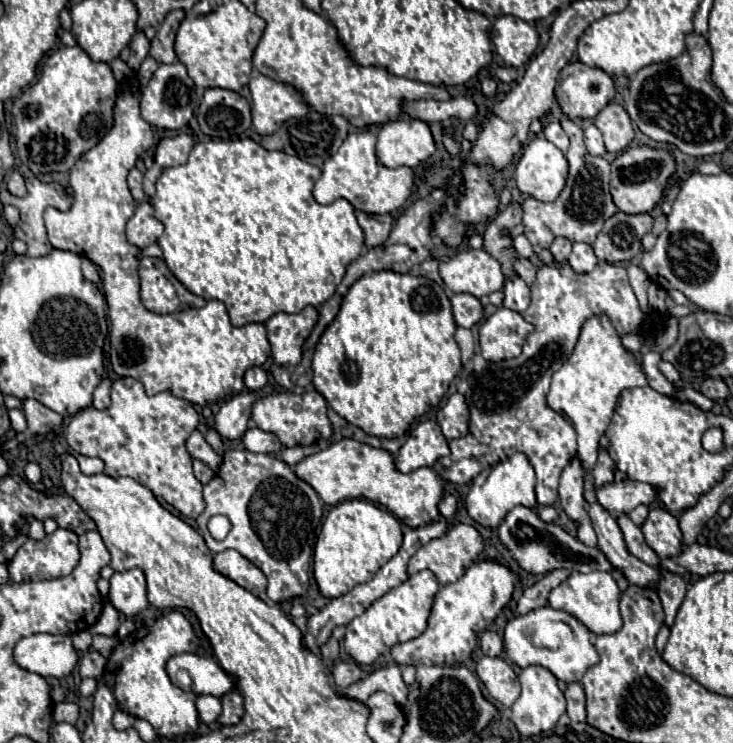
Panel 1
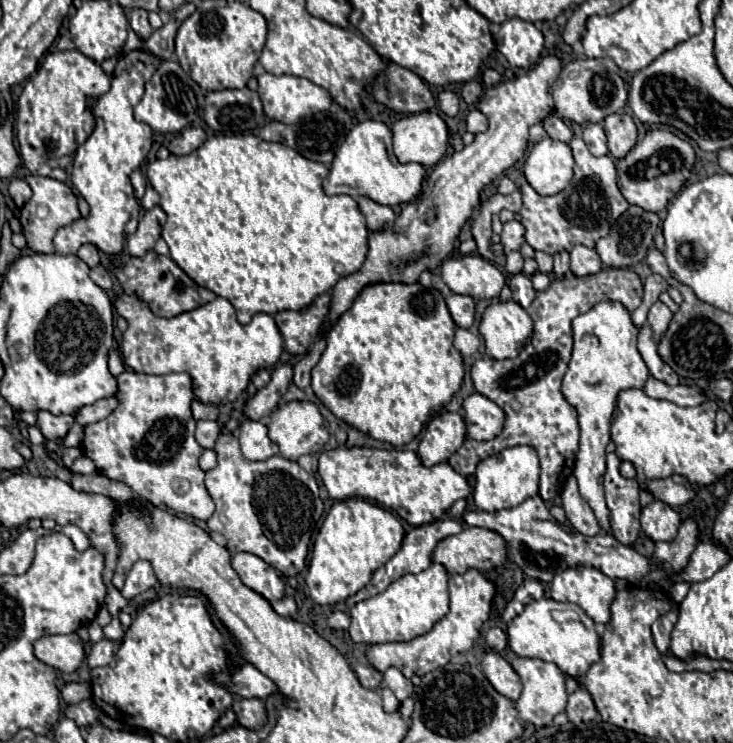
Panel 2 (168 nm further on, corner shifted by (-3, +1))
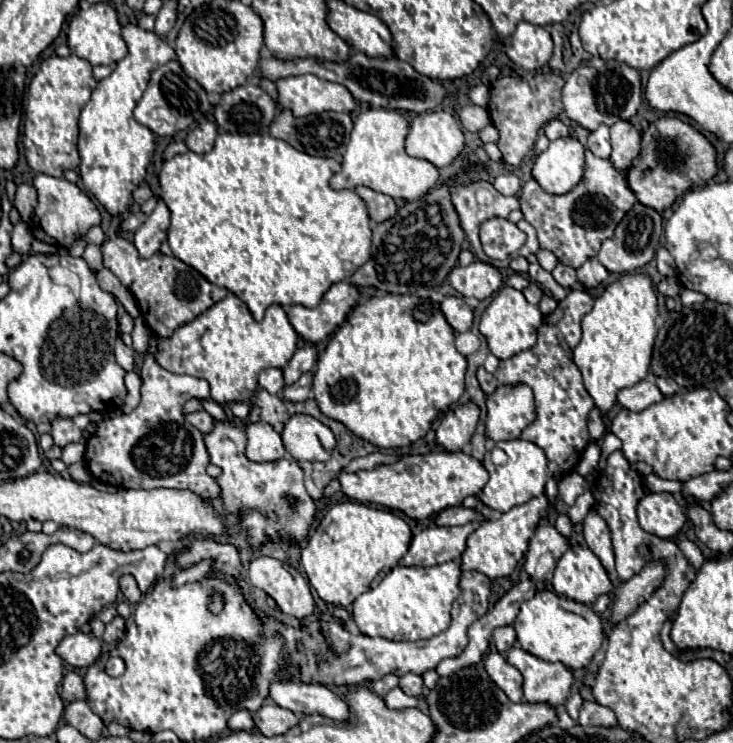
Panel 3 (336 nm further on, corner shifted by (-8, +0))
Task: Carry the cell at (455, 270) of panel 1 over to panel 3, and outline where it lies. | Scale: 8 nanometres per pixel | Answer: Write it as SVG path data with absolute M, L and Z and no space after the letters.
M473 261L467 267L453 267L449 273L451 285L463 295L463 297L475 297L475 299L485 299L497 293L503 285L501 273L483 261Z

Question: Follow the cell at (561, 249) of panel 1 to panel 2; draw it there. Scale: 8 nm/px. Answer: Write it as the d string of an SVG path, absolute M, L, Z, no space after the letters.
M564 250L564 252L554 254L554 274L564 276L568 272L570 272L570 256L568 256L568 252Z

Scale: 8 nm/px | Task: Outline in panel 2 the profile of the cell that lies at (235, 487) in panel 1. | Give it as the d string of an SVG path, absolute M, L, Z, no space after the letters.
M230 432L218 436L214 452L218 466L206 472L206 490L216 504L216 512L208 520L210 532L222 534L230 552L256 554L280 574L298 576L306 568L310 538L324 512L316 478L284 456L264 462L246 460Z

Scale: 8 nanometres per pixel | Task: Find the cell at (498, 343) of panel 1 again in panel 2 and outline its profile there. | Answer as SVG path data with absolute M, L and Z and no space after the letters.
M514 300L488 306L480 322L480 334L486 342L486 354L494 360L516 358L532 332L532 318Z

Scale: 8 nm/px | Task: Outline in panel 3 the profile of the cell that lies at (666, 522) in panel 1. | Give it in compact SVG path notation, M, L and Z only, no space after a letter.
M647 493L637 505L637 517L647 533L663 539L675 537L685 523L683 507L671 493Z

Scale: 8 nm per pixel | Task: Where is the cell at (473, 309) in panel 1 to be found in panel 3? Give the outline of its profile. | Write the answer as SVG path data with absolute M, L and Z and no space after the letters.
M445 297L441 301L441 311L453 331L469 331L473 325L473 311L467 307L463 297Z

